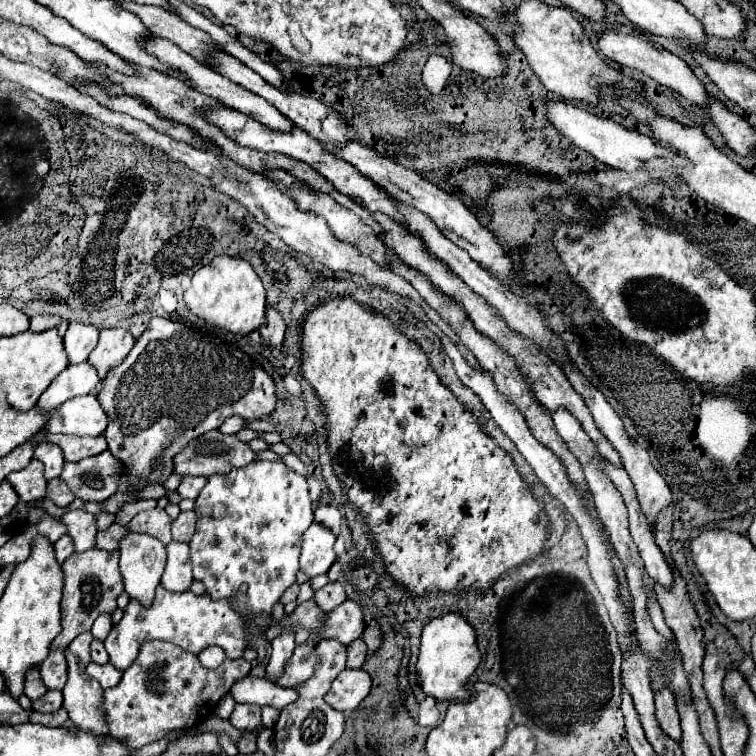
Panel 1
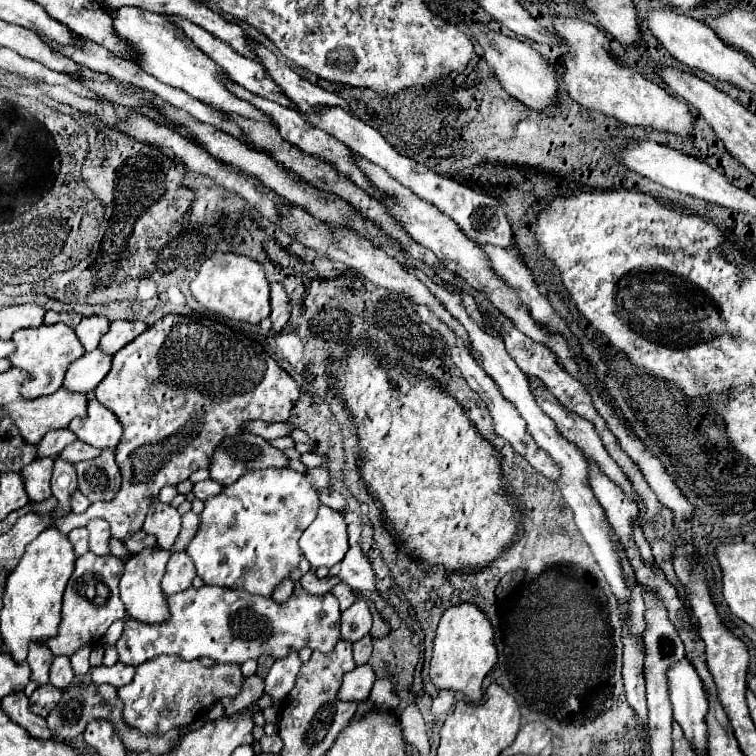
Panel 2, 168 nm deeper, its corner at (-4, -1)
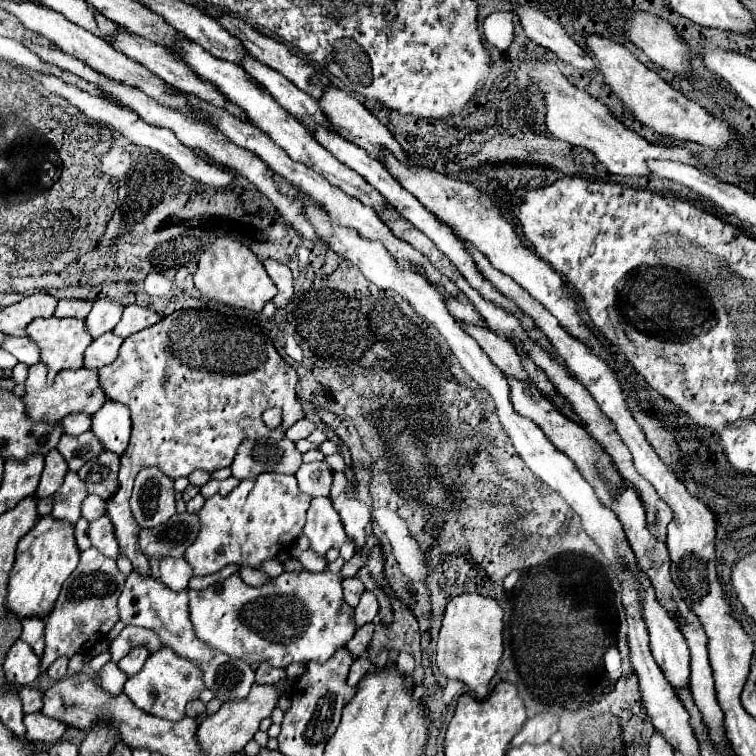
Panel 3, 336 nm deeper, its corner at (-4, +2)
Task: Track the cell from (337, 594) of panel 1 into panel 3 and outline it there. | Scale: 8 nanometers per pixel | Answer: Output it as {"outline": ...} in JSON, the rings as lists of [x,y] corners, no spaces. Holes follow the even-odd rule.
{"outline":[[[352,577],[352,579],[344,579],[344,601],[350,605],[350,607],[356,607],[358,601],[360,601],[360,595],[364,593],[364,585],[358,577]]]}

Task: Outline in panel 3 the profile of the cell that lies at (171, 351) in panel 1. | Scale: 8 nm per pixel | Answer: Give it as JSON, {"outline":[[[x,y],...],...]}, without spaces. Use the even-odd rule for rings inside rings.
{"outline":[[[186,309],[174,311],[164,317],[160,323],[146,327],[128,339],[124,339],[120,347],[120,355],[114,363],[100,369],[100,385],[112,401],[126,405],[132,413],[132,439],[128,451],[120,457],[120,489],[108,499],[108,517],[114,523],[116,539],[120,543],[120,551],[130,559],[134,571],[142,577],[152,577],[152,569],[148,559],[138,547],[138,523],[130,513],[130,493],[132,483],[138,471],[144,467],[160,467],[168,477],[188,477],[192,471],[216,471],[224,469],[234,461],[236,449],[244,439],[284,439],[288,427],[304,417],[302,405],[296,397],[298,375],[292,365],[288,365],[276,351],[274,343],[266,333],[252,331],[258,329],[250,321],[226,315],[214,309]],[[268,407],[280,407],[284,411],[284,425],[278,429],[268,429],[262,421],[262,413]]]}

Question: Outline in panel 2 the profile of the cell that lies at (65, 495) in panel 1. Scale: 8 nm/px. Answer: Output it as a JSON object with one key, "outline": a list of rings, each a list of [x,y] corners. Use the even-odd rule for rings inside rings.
{"outline":[[[72,492],[72,496],[70,496],[70,508],[72,508],[72,512],[84,512],[86,508],[90,506],[90,500],[82,494],[82,492]]]}

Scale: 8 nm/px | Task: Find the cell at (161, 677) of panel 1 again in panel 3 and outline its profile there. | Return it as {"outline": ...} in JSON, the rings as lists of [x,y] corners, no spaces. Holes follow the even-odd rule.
{"outline":[[[162,647],[156,653],[152,653],[144,663],[142,671],[128,677],[124,685],[124,693],[138,709],[168,721],[180,721],[184,717],[186,703],[198,699],[202,691],[204,691],[204,683],[200,679],[200,669],[196,669],[194,663],[186,663],[186,659],[180,659],[168,647]]]}

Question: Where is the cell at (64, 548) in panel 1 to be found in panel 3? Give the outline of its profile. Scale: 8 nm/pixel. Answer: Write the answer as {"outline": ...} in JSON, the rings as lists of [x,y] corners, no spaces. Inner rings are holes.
{"outline":[[[82,517],[76,525],[76,543],[80,547],[80,551],[86,551],[90,547],[90,539],[88,539],[88,521]]]}

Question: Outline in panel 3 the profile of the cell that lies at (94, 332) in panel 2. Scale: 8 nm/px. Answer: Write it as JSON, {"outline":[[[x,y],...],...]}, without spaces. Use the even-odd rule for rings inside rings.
{"outline":[[[104,297],[96,299],[90,315],[86,317],[88,333],[96,339],[98,335],[102,335],[106,331],[112,331],[120,321],[122,311],[124,311],[124,305],[114,301],[114,299],[104,299]]]}

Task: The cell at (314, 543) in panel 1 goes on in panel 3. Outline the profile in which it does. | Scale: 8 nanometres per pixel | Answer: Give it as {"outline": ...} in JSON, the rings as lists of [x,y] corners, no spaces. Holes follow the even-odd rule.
{"outline":[[[314,497],[308,509],[304,535],[310,539],[310,549],[326,555],[330,547],[340,547],[346,539],[344,525],[332,507],[330,497]]]}

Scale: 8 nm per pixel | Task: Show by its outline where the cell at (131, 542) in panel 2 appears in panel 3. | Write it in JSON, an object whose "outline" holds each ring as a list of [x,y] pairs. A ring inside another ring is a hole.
{"outline":[[[176,513],[168,525],[140,531],[140,549],[150,559],[184,557],[186,549],[194,543],[200,531],[196,513]]]}

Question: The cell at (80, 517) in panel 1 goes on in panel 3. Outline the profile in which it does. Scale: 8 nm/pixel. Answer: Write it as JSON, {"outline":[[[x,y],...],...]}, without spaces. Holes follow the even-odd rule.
{"outline":[[[102,515],[100,519],[96,519],[96,521],[90,523],[90,541],[106,557],[118,559],[118,555],[120,555],[118,541],[116,541],[114,527],[112,527],[112,521],[108,519],[108,515]]]}

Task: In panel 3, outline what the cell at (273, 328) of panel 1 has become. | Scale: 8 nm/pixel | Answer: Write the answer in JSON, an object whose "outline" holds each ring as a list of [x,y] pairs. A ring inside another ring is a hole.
{"outline":[[[264,259],[262,261],[270,279],[274,281],[274,285],[278,287],[278,293],[276,297],[272,299],[276,303],[276,307],[286,307],[290,297],[292,297],[292,273],[288,267],[284,267],[284,263],[278,263],[278,261],[272,261],[272,259]]]}

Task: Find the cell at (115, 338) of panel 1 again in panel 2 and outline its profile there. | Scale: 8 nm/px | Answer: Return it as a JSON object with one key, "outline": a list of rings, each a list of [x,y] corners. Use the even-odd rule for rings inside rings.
{"outline":[[[114,320],[110,324],[110,330],[100,340],[100,350],[114,356],[118,350],[122,350],[126,344],[130,344],[136,336],[140,336],[148,326],[144,322],[128,322],[128,320]]]}

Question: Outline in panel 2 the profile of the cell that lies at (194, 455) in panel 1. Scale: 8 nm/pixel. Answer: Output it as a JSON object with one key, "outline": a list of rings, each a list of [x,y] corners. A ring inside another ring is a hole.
{"outline":[[[236,434],[224,438],[210,458],[210,478],[222,486],[230,486],[248,470],[286,466],[286,456],[272,448],[264,438],[252,434]]]}

